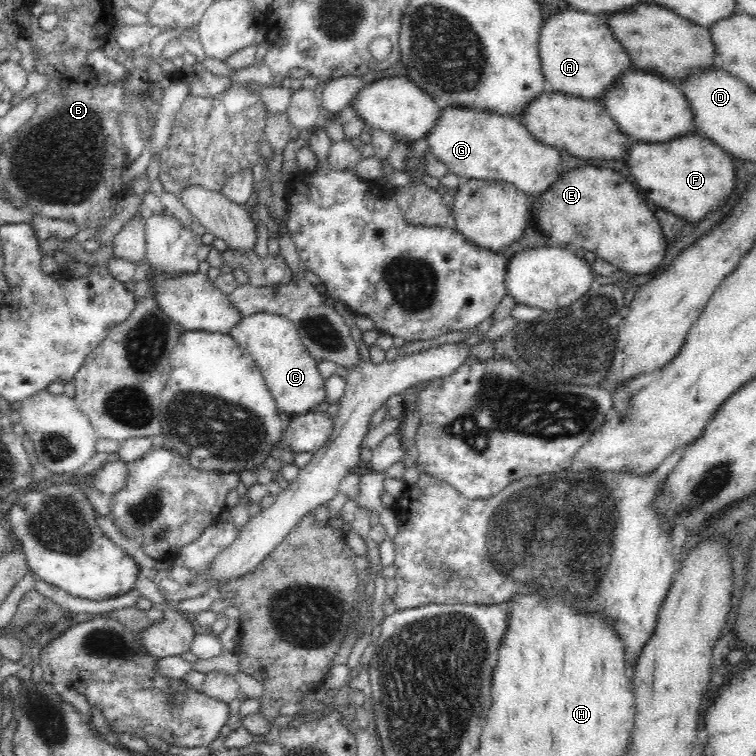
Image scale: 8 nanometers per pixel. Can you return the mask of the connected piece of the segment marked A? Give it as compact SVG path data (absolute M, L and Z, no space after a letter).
M576 8L550 15L539 30L537 45L543 90L548 92L558 91L583 99L600 99L612 81L632 68L629 56L611 35L602 15Z

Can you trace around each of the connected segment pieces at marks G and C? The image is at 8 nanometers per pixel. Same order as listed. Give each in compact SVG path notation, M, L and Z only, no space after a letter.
M460 105L445 106L424 139L429 154L447 168L447 172L469 179L508 181L528 196L545 191L563 173L558 149L535 140L514 116L478 110Z
M270 312L256 313L242 317L239 323L233 324L228 336L230 336L244 352L246 352L256 367L262 372L264 383L272 394L277 408L288 417L298 414L306 414L325 406L326 390L325 381L318 374L318 362L314 359L302 343L296 325L286 317Z

